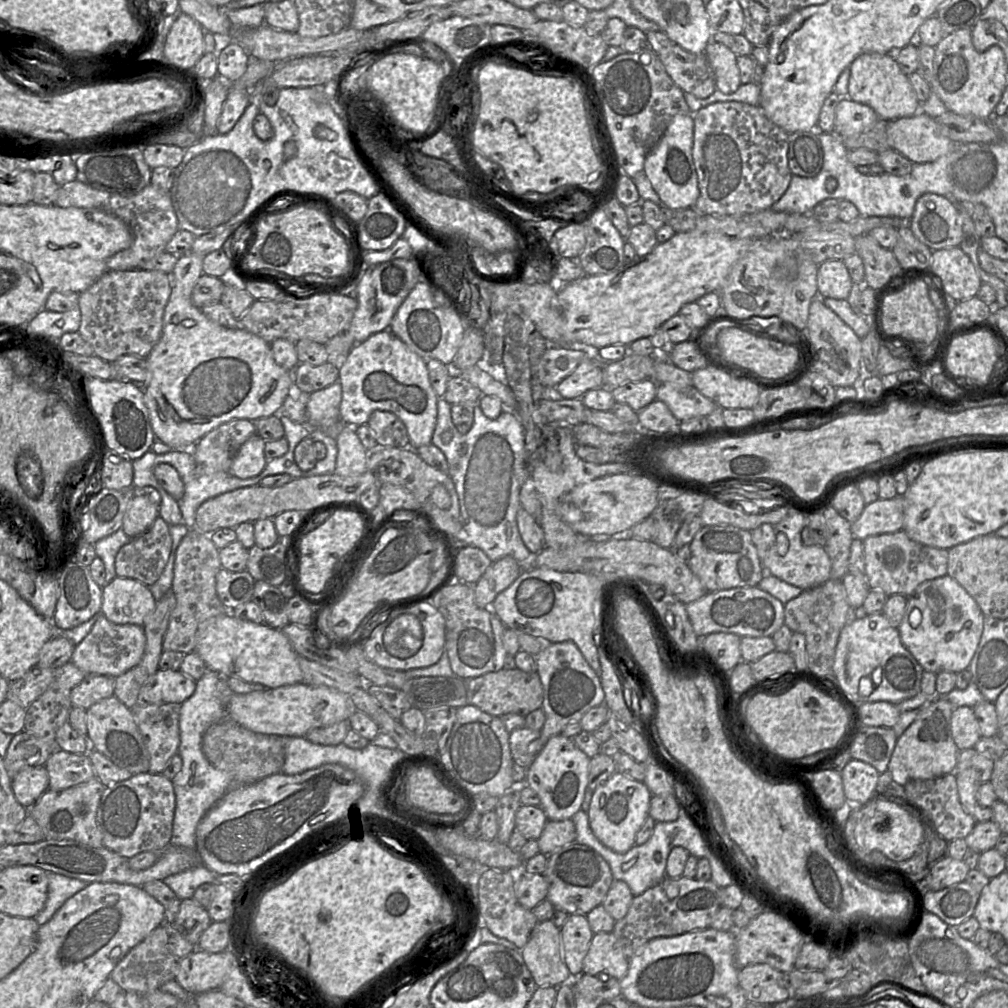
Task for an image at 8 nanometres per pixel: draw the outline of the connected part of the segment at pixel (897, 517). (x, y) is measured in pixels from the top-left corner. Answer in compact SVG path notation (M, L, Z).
M897 495L892 499L878 499L866 504L859 518L851 524L853 538L866 537L903 530L905 499Z

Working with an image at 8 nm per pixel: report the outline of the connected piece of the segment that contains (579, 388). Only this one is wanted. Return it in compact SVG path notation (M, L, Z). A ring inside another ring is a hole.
M582 362L574 372L554 387L554 394L564 399L580 399L587 391L603 386L603 365L610 362Z

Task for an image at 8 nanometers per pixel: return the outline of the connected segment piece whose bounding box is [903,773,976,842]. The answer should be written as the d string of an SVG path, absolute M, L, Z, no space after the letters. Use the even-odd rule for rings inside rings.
M950 773L934 779L910 780L903 786L903 788L905 792L904 796L919 807L928 824L927 829L933 828L934 831L946 841L950 842L951 840L958 838L965 839L965 837L967 837L973 830L976 820L965 811L960 803L955 773Z

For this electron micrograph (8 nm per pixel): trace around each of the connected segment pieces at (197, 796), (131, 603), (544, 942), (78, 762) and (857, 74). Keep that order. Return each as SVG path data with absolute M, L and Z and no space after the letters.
M207 669L196 681L194 693L179 706L178 754L182 759L180 772L171 780L175 793L175 813L170 845L181 848L196 848L196 828L206 812L213 807L233 785L232 776L226 771L214 767L205 757L202 748L202 736L206 729L224 718L226 707L218 698L217 683L220 675Z
M116 576L102 588L101 614L113 623L143 627L155 607L149 587L138 580Z
M539 921L520 950L536 985L559 987L571 980L564 960L560 929L551 921Z
M56 748L45 763L49 776L49 789L62 791L85 783L95 777L87 754L69 753Z
M867 53L857 57L850 65L848 94L851 100L868 105L886 121L911 117L921 110L908 76L900 69L894 54Z

